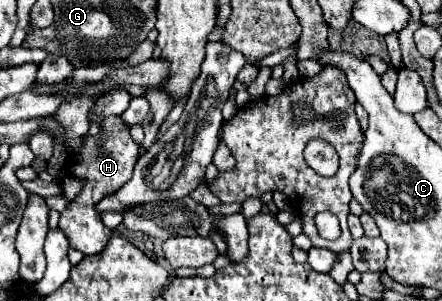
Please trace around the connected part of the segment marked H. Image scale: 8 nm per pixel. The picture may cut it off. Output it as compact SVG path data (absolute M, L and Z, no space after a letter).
M117 115L105 117L101 121L101 133L87 135L83 147L75 155L69 155L69 159L65 161L65 171L83 181L79 195L65 207L65 211L61 211L59 219L59 227L69 239L69 247L79 249L85 255L97 255L107 247L107 241L111 239L113 231L103 225L101 213L95 209L95 205L103 197L121 189L131 179L137 159L139 159L139 143L133 141L129 127L125 127L123 119Z

